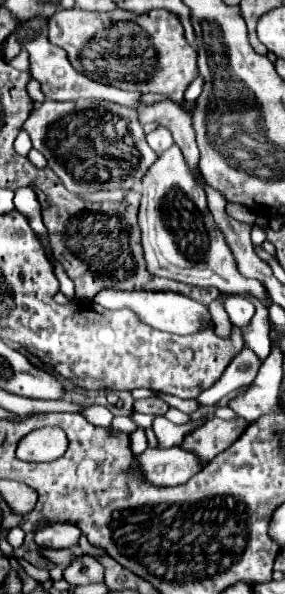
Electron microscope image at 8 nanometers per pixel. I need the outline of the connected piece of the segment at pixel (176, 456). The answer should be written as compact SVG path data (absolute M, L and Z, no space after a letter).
M182 446L148 448L138 456L138 462L144 478L156 482L158 486L184 484L202 468L202 460Z

